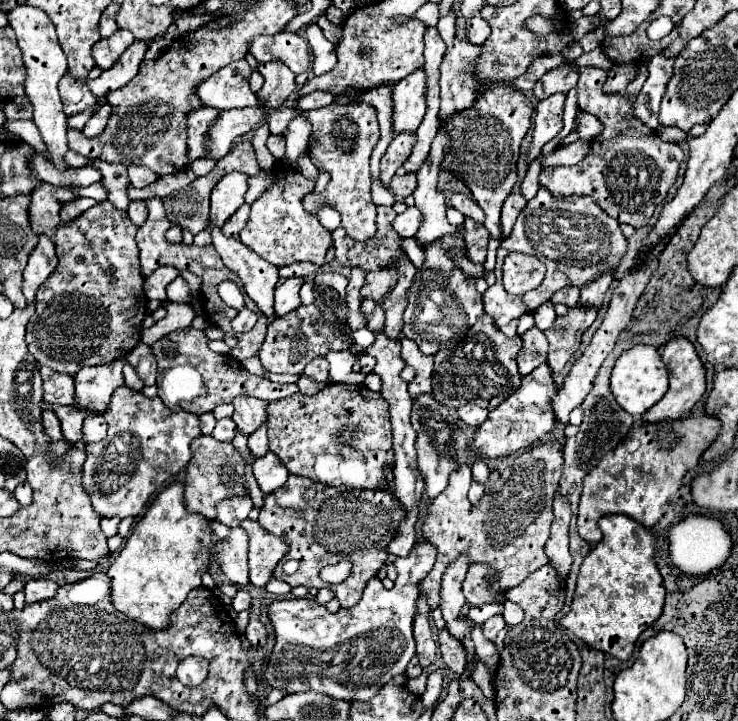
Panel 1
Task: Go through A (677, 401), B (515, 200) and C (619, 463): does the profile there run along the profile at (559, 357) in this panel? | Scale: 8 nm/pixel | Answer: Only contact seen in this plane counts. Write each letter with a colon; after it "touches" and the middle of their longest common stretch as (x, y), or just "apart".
A: apart
B: apart
C: apart

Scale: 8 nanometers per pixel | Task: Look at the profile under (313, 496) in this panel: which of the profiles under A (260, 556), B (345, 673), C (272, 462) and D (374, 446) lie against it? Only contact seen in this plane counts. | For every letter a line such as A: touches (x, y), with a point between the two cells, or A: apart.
A: touches (278, 537)
B: touches (362, 593)
C: touches (279, 486)
D: touches (331, 485)

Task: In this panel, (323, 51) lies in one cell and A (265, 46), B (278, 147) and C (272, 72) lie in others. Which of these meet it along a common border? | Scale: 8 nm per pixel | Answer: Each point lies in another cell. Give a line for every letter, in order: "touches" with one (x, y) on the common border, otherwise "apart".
A: touches (312, 54)
B: apart
C: apart

